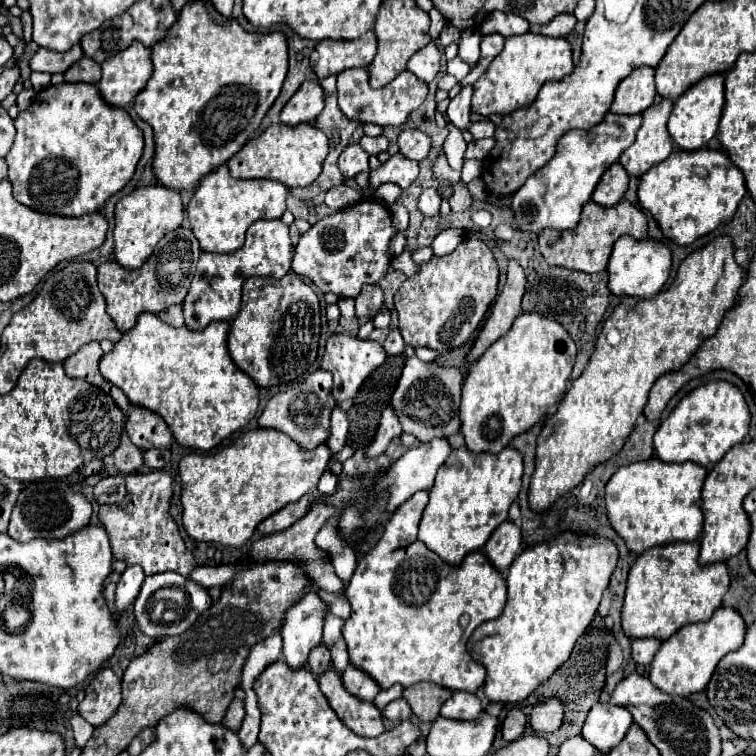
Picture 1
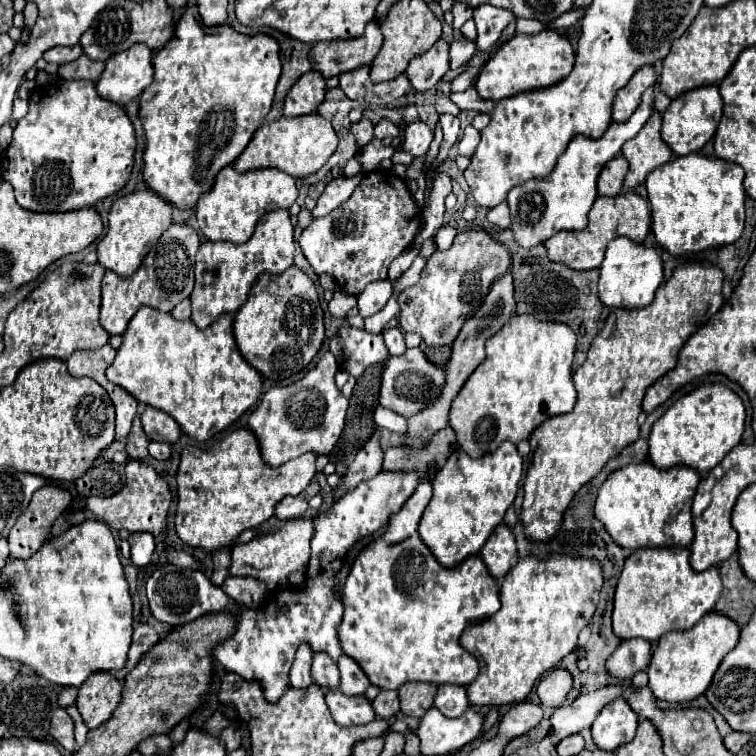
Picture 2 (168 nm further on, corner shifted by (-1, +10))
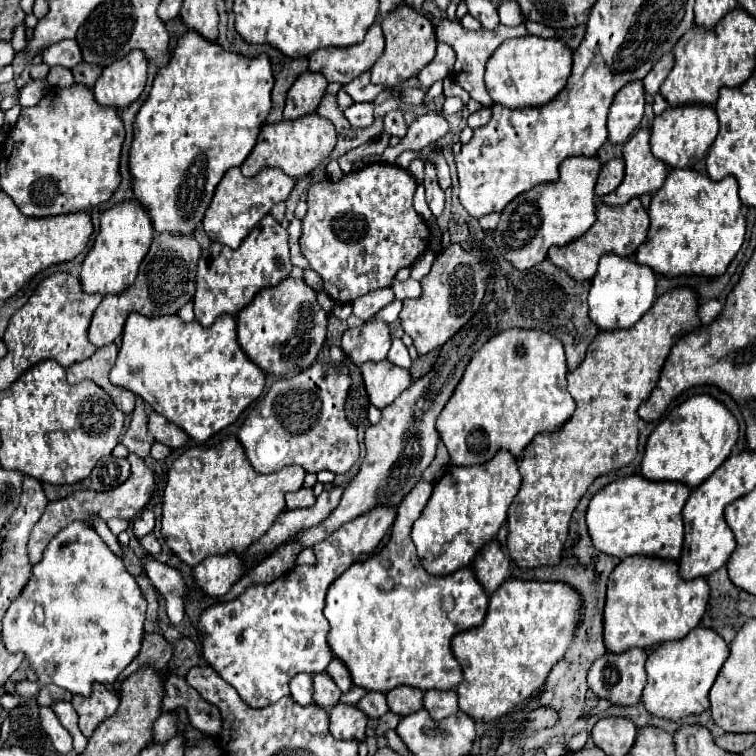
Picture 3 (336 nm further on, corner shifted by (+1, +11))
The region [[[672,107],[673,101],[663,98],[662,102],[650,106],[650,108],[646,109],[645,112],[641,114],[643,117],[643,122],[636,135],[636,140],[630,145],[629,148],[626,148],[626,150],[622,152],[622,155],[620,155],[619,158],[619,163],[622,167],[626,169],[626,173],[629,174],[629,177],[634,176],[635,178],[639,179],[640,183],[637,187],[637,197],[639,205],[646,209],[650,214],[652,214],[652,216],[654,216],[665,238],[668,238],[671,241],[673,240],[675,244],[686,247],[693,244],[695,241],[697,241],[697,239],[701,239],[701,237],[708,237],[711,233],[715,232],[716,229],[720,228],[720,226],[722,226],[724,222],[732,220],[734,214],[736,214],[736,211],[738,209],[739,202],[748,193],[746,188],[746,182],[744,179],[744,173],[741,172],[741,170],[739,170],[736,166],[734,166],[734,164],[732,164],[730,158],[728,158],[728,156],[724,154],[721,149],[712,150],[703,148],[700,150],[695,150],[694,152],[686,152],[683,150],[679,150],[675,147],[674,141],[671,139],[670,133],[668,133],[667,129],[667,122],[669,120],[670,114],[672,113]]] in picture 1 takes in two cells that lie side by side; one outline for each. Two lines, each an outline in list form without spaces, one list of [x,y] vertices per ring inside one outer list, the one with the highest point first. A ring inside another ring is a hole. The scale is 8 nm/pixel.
[[[663,98],[659,104],[643,112],[642,126],[636,140],[620,155],[619,163],[629,177],[640,179],[653,167],[664,162],[676,149],[668,133],[667,122],[672,113],[673,101]]]
[[[703,148],[694,152],[675,149],[669,158],[653,167],[639,179],[637,197],[639,205],[654,216],[665,238],[686,247],[701,237],[708,237],[724,222],[732,220],[739,202],[747,195],[744,173],[741,172],[721,149]]]

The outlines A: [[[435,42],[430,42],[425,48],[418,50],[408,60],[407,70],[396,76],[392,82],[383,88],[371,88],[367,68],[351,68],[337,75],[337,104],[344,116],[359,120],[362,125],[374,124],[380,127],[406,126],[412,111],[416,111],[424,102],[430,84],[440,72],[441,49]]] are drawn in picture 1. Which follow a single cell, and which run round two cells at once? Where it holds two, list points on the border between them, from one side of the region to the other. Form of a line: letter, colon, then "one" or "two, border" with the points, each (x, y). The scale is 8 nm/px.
A: two, border (407, 68), (417, 77), (427, 84)

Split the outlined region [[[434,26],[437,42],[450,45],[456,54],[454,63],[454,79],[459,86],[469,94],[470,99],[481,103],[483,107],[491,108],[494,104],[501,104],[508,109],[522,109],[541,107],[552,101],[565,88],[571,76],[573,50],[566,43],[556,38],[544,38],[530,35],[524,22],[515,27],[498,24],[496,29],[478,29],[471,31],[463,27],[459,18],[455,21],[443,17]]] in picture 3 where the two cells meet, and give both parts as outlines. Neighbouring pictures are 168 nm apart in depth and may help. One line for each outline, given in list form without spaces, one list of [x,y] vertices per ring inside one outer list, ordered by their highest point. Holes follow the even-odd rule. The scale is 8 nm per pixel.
[[[443,17],[436,26],[434,26],[437,42],[443,42],[450,45],[456,54],[456,61],[454,63],[454,79],[459,86],[469,94],[470,99],[474,99],[477,103],[481,103],[483,107],[491,108],[494,105],[493,98],[487,92],[484,83],[484,73],[486,71],[486,64],[490,57],[495,53],[499,45],[508,39],[521,38],[528,35],[524,22],[515,27],[508,27],[507,25],[498,24],[496,29],[478,29],[471,31],[463,27],[459,18],[455,21]]]
[[[526,35],[501,43],[486,64],[484,83],[494,104],[508,109],[541,107],[565,88],[571,76],[573,50],[556,38]]]

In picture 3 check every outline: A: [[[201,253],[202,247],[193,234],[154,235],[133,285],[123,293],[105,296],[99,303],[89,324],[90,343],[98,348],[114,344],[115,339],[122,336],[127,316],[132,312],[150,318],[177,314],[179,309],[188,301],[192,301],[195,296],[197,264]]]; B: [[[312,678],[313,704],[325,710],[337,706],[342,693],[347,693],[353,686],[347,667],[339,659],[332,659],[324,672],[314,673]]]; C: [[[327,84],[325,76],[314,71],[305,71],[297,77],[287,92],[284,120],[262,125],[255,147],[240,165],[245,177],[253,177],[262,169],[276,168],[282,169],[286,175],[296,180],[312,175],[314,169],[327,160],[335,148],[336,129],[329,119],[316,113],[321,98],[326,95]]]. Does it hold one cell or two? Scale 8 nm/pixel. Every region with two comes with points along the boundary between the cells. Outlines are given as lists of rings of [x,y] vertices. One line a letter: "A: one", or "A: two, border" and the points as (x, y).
A: one
B: two, border (324, 672), (328, 674), (342, 692)
C: two, border (315, 113), (299, 116), (284, 120)

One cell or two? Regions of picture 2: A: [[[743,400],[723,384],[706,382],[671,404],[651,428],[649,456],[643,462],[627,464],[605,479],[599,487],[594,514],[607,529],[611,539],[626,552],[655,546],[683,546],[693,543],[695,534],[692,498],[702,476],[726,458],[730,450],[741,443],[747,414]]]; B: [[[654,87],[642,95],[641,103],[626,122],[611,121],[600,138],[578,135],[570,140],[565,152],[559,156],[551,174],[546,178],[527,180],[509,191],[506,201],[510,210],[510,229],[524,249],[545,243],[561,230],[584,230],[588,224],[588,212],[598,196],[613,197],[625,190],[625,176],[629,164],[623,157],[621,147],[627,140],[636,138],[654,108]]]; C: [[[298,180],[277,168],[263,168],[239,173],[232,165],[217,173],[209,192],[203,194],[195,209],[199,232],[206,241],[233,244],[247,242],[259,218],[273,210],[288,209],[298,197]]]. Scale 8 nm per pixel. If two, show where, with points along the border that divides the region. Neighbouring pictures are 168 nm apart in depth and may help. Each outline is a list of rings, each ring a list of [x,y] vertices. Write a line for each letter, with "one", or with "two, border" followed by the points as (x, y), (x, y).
A: two, border (647, 460), (664, 468), (678, 464), (688, 465), (702, 475)
B: two, border (619, 153), (600, 170), (596, 179), (598, 195)
C: one

